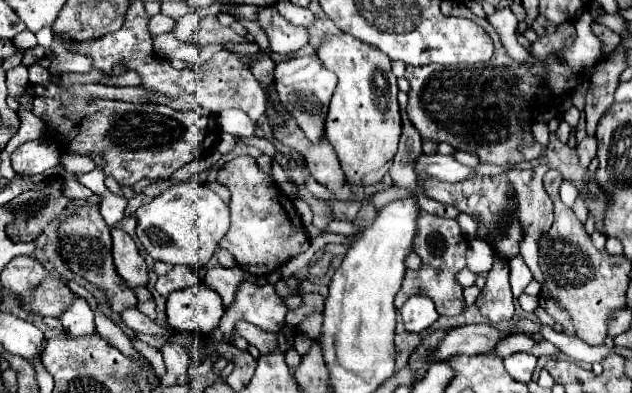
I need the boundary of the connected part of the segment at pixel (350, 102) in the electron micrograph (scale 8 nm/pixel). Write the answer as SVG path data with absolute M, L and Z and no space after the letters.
M347 33L323 37L317 57L339 77L327 111L325 137L335 147L349 185L377 185L393 163L401 135L397 81L391 71L391 59L375 45L367 45Z

